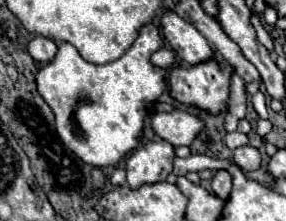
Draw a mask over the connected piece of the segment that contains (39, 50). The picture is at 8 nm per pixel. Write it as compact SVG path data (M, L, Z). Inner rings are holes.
M41 35L33 37L33 39L29 41L27 49L29 49L31 57L33 57L35 61L39 61L39 63L51 61L51 57L55 57L55 53L57 53L55 41L51 41L51 39L47 39L47 37L41 37Z

